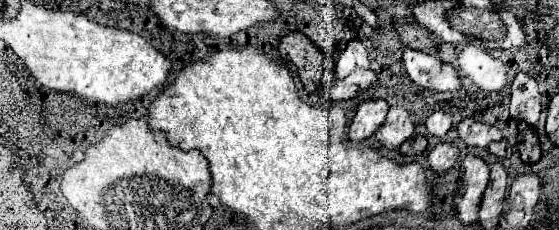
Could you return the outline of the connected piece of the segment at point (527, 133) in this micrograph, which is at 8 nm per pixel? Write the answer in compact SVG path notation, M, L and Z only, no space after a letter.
M508 115L508 119L498 121L496 125L502 127L504 137L506 137L506 123L510 125L512 121L514 121L514 129L516 129L516 141L514 141L514 145L516 145L516 149L518 149L518 153L520 153L520 159L522 159L524 163L534 163L534 161L538 161L538 159L540 159L540 143L538 143L538 133L536 133L536 129L534 129L532 125L528 125L526 121L514 119L514 117L510 117L510 115Z

